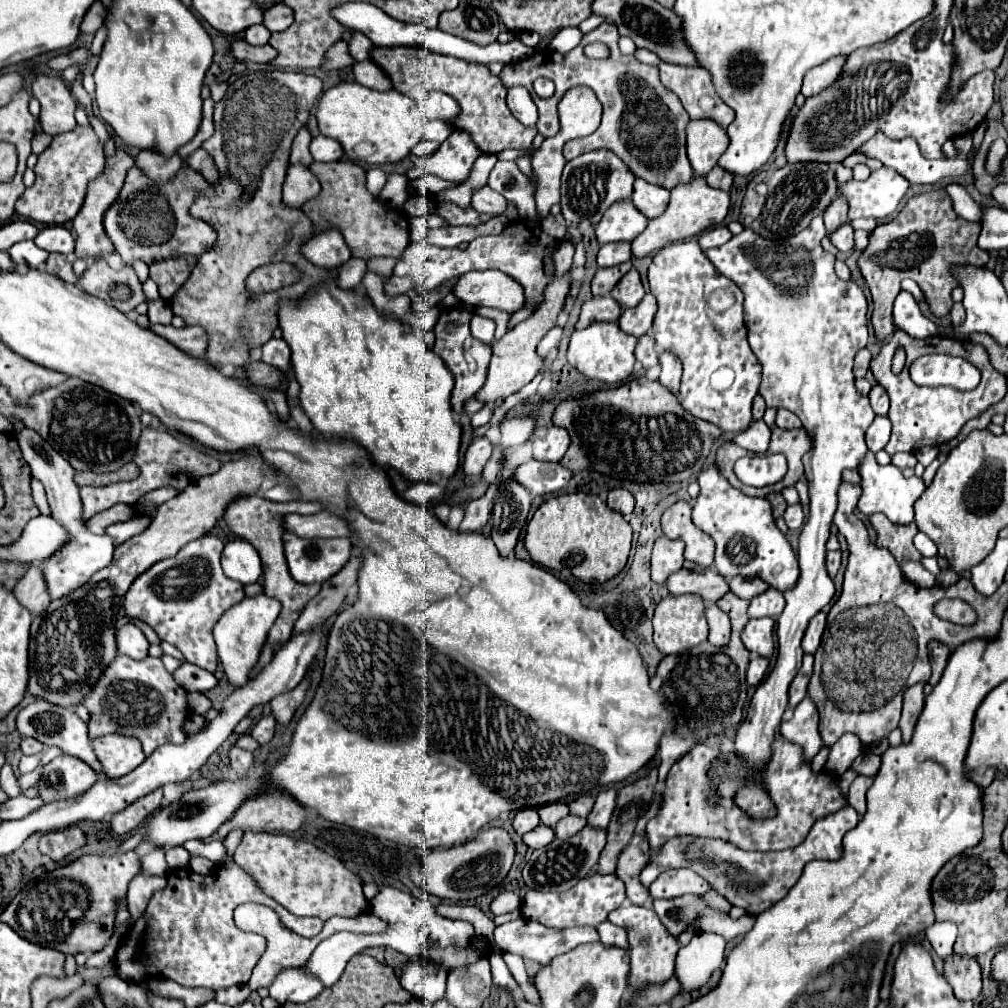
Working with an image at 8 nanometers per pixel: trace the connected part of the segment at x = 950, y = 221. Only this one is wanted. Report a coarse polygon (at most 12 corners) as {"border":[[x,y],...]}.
{"border":[[947,191],[917,195],[877,225],[857,265],[879,341],[894,331],[907,277],[935,317],[951,273],[977,249],[977,223]]}

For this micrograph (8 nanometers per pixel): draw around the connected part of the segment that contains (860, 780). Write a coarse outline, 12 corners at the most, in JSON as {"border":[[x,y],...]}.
{"border":[[859,775],[849,787],[849,805],[865,815],[865,793],[873,779]]}

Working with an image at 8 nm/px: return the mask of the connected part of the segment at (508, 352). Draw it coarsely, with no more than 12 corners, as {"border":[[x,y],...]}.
{"border":[[555,277],[545,303],[493,343],[479,401],[507,399],[545,361],[543,335],[557,325],[573,277]]}

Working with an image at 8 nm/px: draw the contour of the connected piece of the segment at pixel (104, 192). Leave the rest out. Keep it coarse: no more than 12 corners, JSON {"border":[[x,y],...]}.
{"border":[[107,157],[73,219],[77,257],[97,259],[113,245],[103,213],[117,199],[135,159]]}

